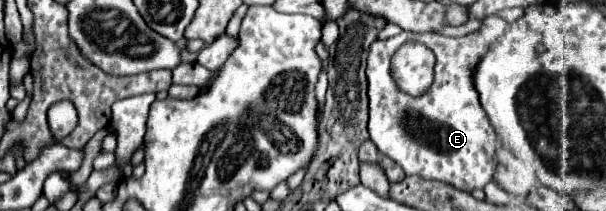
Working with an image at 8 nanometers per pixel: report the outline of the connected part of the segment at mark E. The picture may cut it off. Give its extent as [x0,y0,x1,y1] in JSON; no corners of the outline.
[366,16,508,192]

